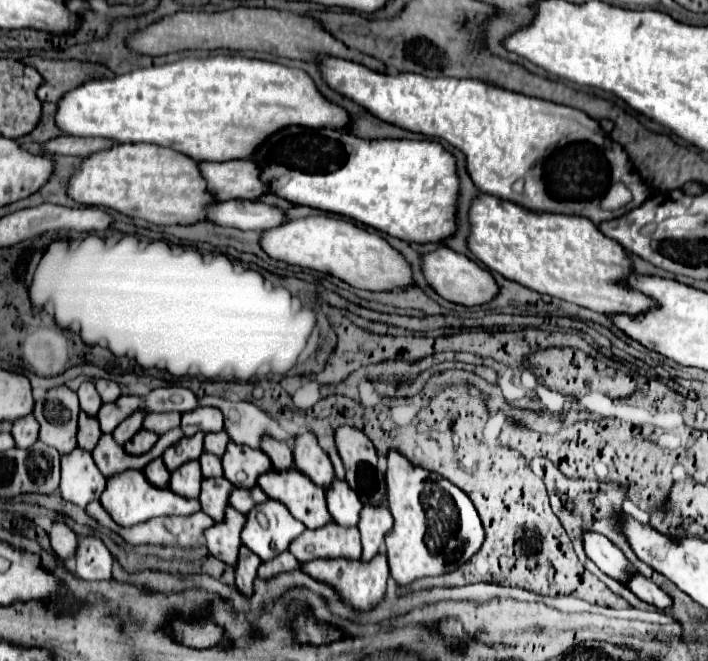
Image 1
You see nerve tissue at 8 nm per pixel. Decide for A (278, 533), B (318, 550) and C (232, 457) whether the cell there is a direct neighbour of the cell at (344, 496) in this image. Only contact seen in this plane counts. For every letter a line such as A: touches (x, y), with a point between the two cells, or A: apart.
A: apart
B: touches (343, 527)
C: apart

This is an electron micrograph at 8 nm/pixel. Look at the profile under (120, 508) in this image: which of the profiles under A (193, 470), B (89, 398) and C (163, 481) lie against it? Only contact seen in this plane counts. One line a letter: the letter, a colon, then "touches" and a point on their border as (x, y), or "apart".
A: touches (181, 496)
B: apart
C: touches (153, 484)

